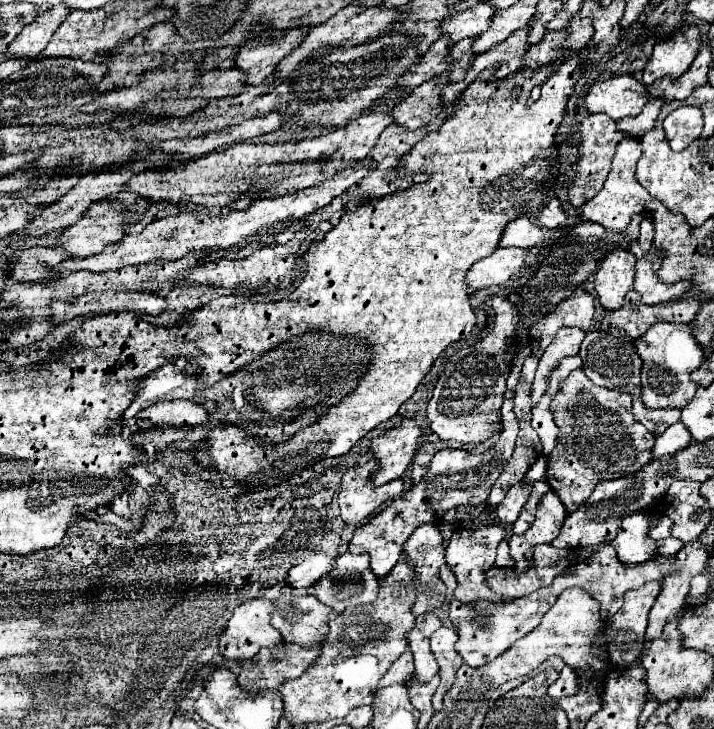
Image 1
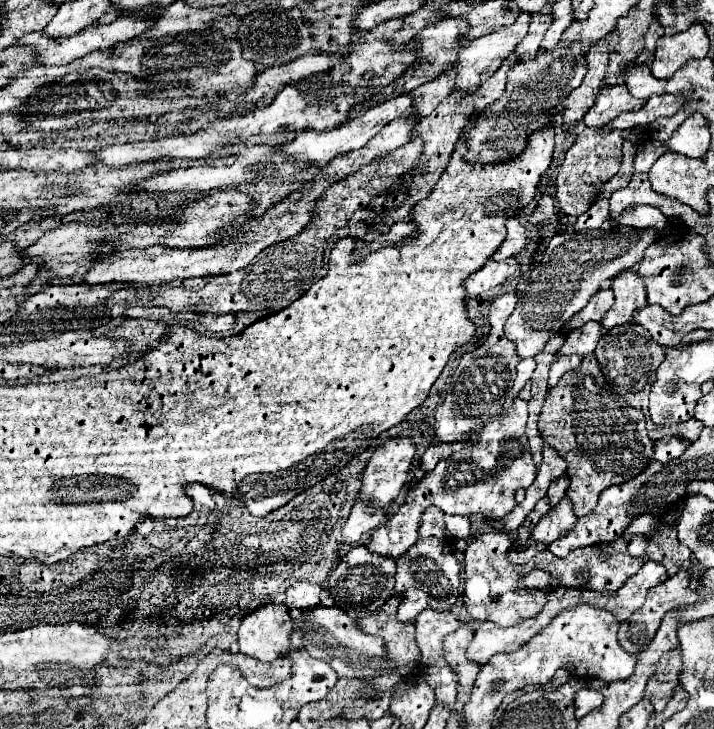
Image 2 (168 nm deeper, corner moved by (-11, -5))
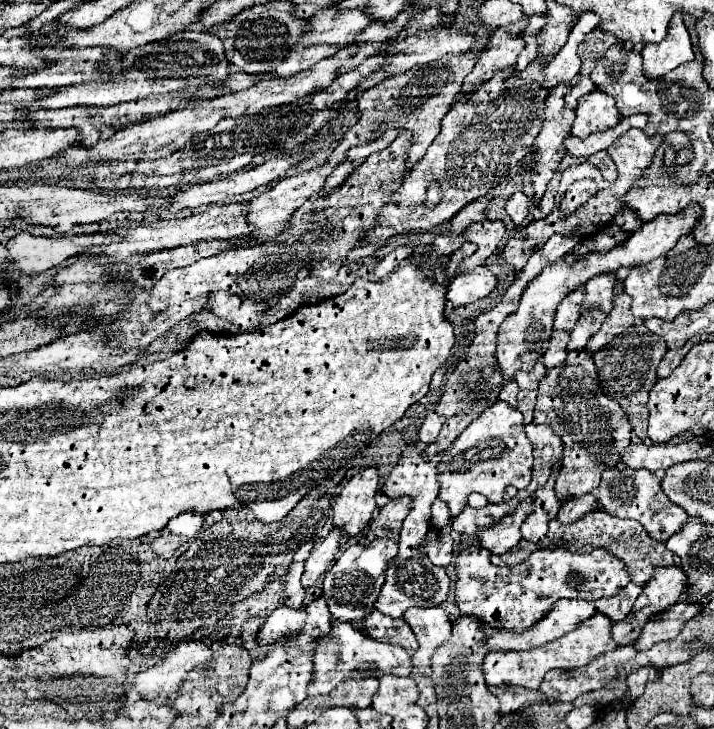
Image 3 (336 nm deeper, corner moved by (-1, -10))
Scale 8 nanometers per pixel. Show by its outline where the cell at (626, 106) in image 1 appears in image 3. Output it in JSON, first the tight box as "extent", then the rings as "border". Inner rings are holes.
{"extent":[571,89,621,139],"border":[[[595,89],[593,93],[579,99],[577,115],[571,127],[571,135],[585,139],[595,131],[605,131],[615,127],[621,121],[621,115],[611,99],[611,95]]]}

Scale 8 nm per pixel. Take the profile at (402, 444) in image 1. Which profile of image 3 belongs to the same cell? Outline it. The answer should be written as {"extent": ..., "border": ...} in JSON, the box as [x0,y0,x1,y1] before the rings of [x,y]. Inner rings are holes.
{"extent":[333,467,379,535],"border":[[[365,467],[351,477],[333,505],[333,527],[341,527],[347,535],[357,535],[371,521],[377,509],[375,495],[379,491],[379,469]]]}

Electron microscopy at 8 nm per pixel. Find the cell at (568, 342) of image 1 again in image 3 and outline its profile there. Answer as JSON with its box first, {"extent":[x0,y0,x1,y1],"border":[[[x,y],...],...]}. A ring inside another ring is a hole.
{"extent":[567,315,605,351],"border":[[[583,315],[575,329],[571,331],[571,341],[567,345],[567,351],[579,351],[579,349],[585,349],[585,343],[591,335],[595,335],[603,323],[605,315]]]}

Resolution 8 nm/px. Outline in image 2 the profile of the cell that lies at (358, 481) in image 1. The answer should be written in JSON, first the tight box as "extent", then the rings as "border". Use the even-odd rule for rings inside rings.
{"extent":[341,500,385,546],"border":[[[357,500],[357,504],[353,506],[351,516],[349,516],[349,520],[347,520],[345,528],[343,528],[341,544],[345,544],[345,546],[357,544],[365,532],[375,530],[379,524],[383,524],[383,520],[385,520],[385,512],[383,510],[375,512],[375,514],[369,514],[367,512],[367,502]]]}

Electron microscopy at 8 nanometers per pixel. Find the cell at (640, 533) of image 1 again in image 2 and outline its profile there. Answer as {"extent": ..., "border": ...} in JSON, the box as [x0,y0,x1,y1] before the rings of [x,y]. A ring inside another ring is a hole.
{"extent":[629,536,647,556],"border":[[[633,536],[629,542],[629,552],[633,556],[645,556],[645,548],[647,548],[647,540],[643,536]]]}

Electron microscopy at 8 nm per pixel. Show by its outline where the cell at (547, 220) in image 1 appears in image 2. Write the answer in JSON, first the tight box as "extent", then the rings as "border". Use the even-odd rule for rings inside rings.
{"extent":[527,196,555,224],"border":[[[541,196],[537,208],[527,216],[531,224],[541,224],[547,220],[555,220],[555,200],[549,196]]]}

